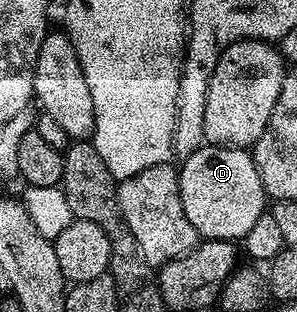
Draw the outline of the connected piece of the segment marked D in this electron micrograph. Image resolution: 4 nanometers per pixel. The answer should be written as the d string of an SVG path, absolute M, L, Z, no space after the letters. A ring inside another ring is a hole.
M203 144L195 149L192 155L188 155L185 161L181 162L178 169L178 182L180 183L180 203L184 207L184 215L188 215L188 223L192 223L192 227L196 227L198 236L202 239L229 241L231 243L237 242L237 237L238 240L244 239L248 235L248 231L252 231L252 226L256 223L256 219L260 219L260 215L267 212L268 209L268 198L264 187L260 183L260 175L256 171L256 163L253 156L246 149L230 149L227 145Z

